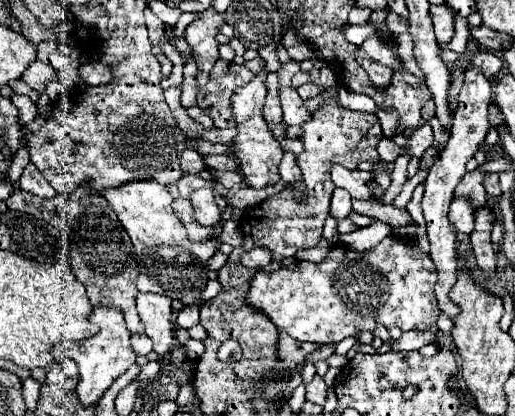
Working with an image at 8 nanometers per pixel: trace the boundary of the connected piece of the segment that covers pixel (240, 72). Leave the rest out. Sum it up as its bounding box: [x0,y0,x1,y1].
[197,60,253,128]

